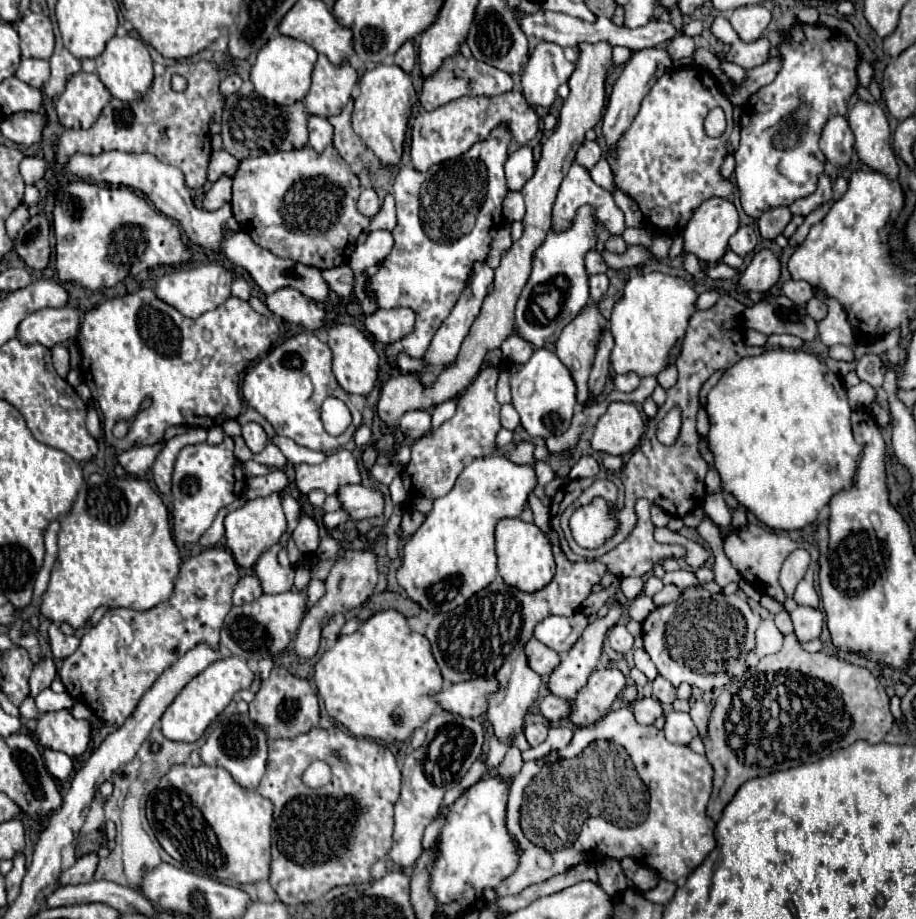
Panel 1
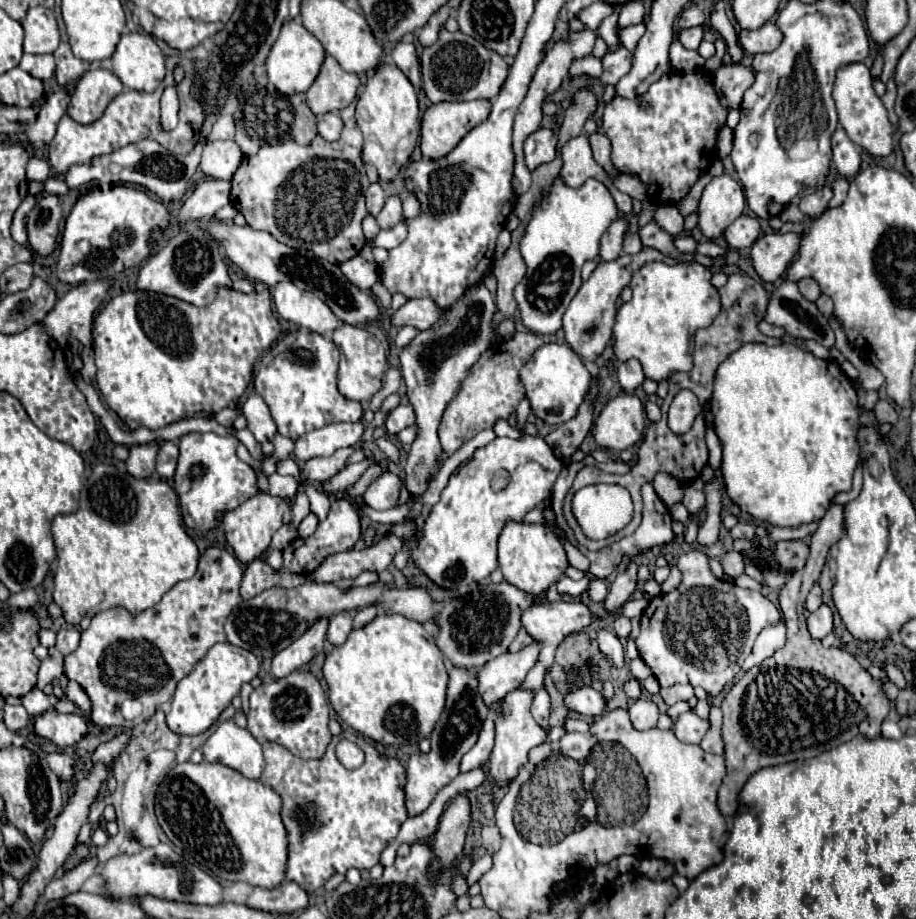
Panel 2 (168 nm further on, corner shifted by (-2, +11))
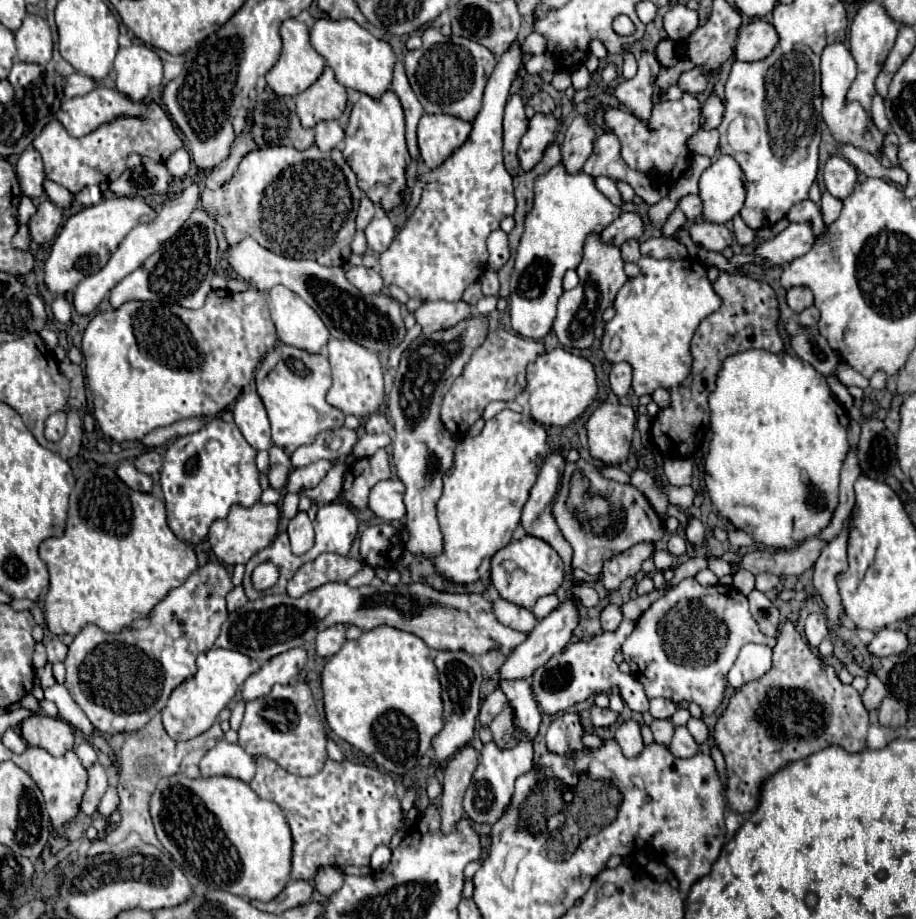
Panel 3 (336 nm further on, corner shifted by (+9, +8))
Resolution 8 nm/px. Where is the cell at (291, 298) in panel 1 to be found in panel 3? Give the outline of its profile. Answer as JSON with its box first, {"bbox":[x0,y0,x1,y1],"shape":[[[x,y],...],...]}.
{"bbox":[268,285,330,353],"shape":[[[284,285],[268,291],[268,307],[282,343],[306,349],[308,353],[320,353],[328,343],[330,333],[318,313]]]}

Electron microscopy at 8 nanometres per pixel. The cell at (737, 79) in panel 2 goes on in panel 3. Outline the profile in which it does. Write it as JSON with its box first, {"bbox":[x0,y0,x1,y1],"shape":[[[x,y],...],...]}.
{"bbox":[702,93,724,129],"shape":[[[710,93],[706,103],[702,105],[702,129],[714,129],[720,125],[724,113],[724,103],[716,93]]]}

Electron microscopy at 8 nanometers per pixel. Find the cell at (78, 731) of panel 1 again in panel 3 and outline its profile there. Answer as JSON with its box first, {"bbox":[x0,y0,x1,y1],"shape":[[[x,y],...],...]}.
{"bbox":[22,713,74,755],"shape":[[[34,713],[22,721],[22,737],[30,747],[42,747],[52,755],[64,755],[74,747],[74,729],[62,717]]]}

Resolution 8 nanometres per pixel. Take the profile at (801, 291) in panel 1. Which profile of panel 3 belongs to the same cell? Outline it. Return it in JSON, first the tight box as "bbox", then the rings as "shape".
{"bbox":[788,287,814,313],"shape":[[[792,287],[792,289],[788,289],[788,305],[796,313],[810,307],[812,299],[814,297],[812,297],[812,291],[808,291],[808,287]]]}

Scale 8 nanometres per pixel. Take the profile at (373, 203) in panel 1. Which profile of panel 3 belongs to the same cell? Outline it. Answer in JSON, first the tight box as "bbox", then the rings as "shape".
{"bbox":[356,197,376,229],"shape":[[[362,197],[360,201],[360,209],[358,209],[358,217],[356,217],[356,229],[366,229],[366,225],[370,223],[370,219],[376,215],[376,207],[368,197]]]}

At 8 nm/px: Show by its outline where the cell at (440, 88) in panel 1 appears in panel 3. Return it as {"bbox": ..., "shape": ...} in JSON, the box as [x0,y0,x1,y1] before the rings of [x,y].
{"bbox":[404,27,496,121],"shape":[[[426,27],[422,47],[408,51],[404,57],[406,75],[426,113],[450,113],[474,121],[482,107],[484,85],[496,65],[496,57],[480,43],[466,37],[442,37],[436,27]]]}

